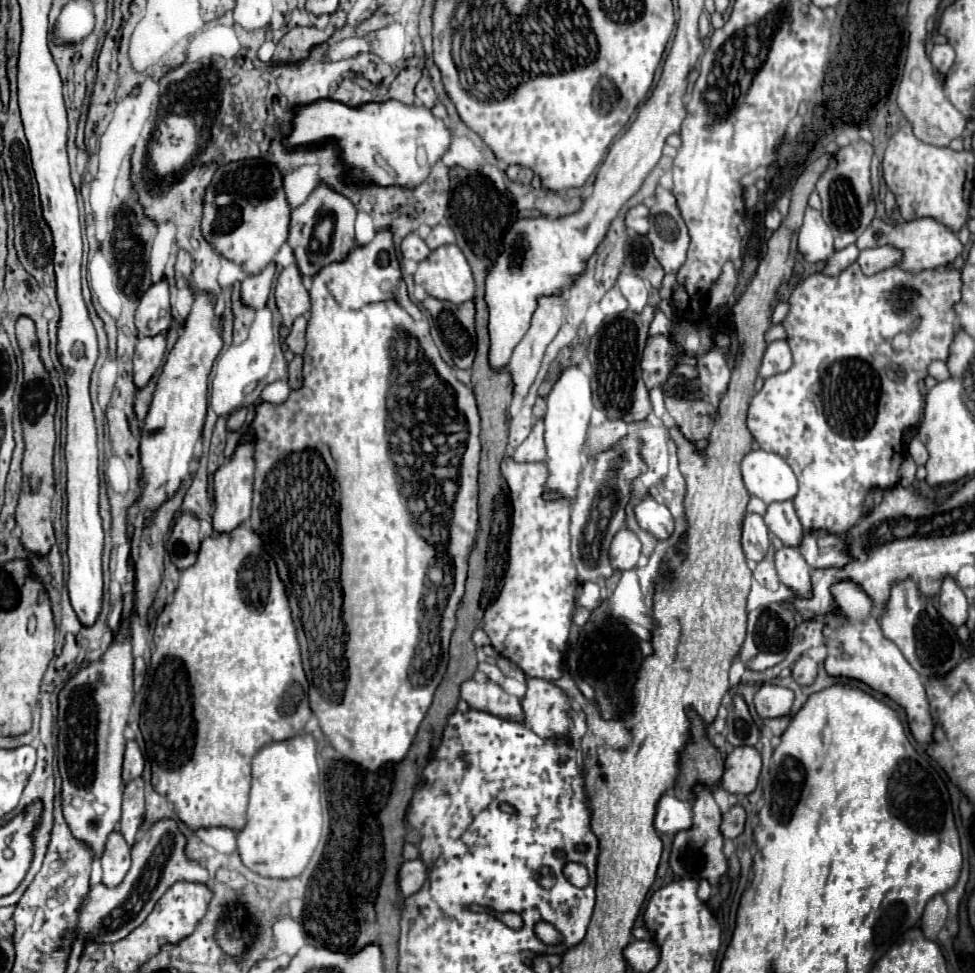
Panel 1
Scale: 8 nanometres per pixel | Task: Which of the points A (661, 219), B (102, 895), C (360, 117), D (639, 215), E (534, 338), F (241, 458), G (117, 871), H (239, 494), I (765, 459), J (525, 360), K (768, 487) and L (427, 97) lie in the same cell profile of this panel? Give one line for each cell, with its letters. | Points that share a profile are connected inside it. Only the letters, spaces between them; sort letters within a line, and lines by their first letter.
A
B
C
D
E J
F H
G
I K
L

